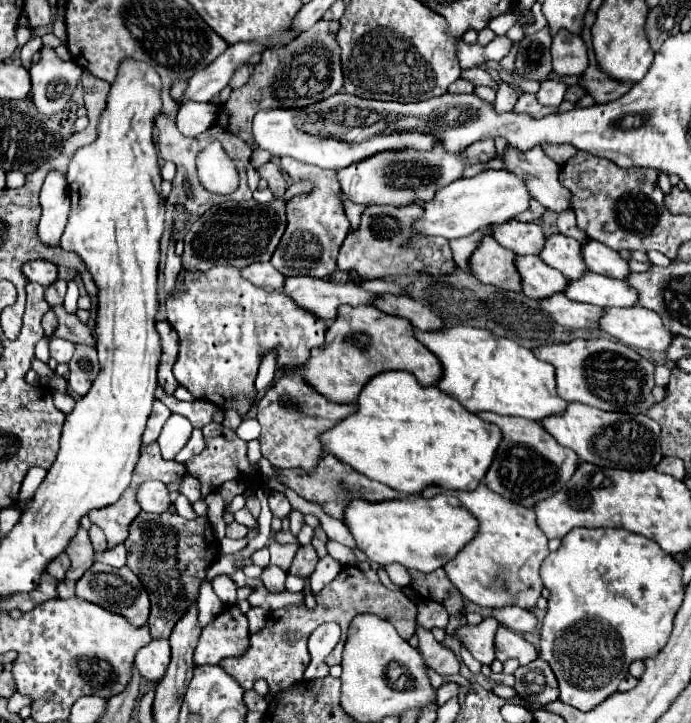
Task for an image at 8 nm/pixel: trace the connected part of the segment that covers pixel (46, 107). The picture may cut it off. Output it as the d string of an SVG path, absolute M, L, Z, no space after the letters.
M41 48L41 62L33 64L31 70L31 100L37 112L59 114L71 100L81 68L75 62L63 62L55 56L53 48Z

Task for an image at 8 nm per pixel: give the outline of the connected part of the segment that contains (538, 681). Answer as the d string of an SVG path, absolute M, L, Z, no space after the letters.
M537 658L527 666L519 666L515 670L515 680L517 680L515 690L523 698L529 698L541 704L559 698L557 678L551 666L543 658Z

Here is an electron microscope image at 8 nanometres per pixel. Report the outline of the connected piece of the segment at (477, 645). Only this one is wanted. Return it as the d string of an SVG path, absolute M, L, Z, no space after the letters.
M483 618L483 622L479 622L479 624L463 624L463 626L459 626L453 632L453 638L459 640L459 644L463 648L467 648L475 660L489 666L495 660L493 638L495 638L497 628L499 628L497 620Z

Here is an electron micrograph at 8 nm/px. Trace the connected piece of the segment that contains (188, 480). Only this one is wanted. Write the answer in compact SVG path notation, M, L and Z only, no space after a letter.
M185 474L185 478L183 478L183 482L181 482L181 494L183 496L187 496L187 500L193 504L193 502L197 502L197 500L201 500L201 490L199 490L199 482L197 482L197 478L193 478L191 474Z

